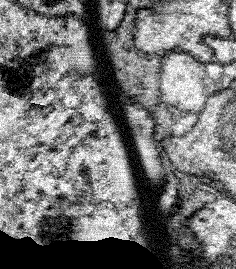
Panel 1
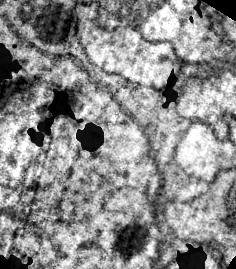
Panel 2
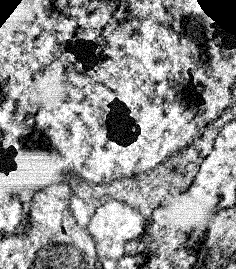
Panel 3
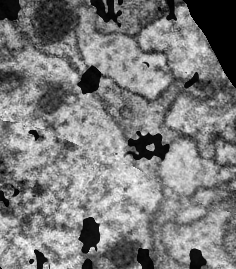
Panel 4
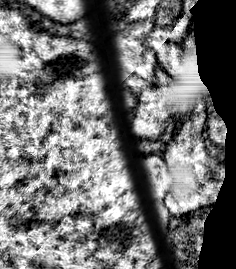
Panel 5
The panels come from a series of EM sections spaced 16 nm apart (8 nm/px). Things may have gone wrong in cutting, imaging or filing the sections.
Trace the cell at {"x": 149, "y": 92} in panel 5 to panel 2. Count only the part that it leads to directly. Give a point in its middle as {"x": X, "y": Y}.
{"x": 210, "y": 102}

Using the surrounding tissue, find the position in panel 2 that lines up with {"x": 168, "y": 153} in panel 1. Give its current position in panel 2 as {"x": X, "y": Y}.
{"x": 167, "y": 219}

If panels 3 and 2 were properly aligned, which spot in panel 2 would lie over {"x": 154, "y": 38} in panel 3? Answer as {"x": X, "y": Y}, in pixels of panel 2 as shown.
{"x": 13, "y": 139}

